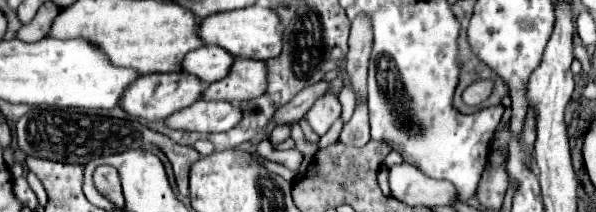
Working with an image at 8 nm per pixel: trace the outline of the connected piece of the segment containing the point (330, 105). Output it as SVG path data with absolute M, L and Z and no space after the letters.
M325 94L311 106L311 110L305 114L305 120L319 136L323 136L331 128L331 124L339 118L339 114L341 114L341 104L337 96Z

